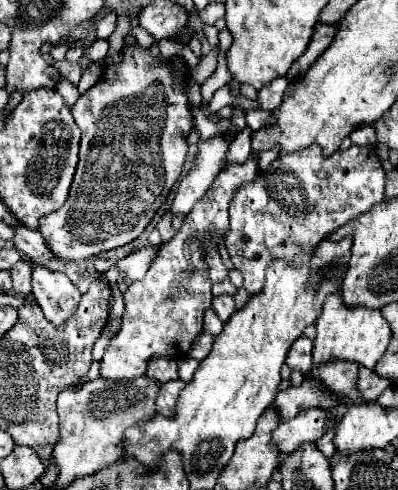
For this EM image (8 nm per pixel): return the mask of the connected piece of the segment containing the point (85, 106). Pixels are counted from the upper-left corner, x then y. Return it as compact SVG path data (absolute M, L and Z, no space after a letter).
M139 45L125 47L111 59L109 65L105 65L99 83L81 95L71 107L73 119L81 129L77 171L65 205L39 219L39 231L57 259L79 263L105 251L123 247L145 231L157 209L167 199L185 163L185 137L193 129L193 113L187 97L181 91L183 79L187 79L187 75L161 63L159 57L149 53L149 49Z

